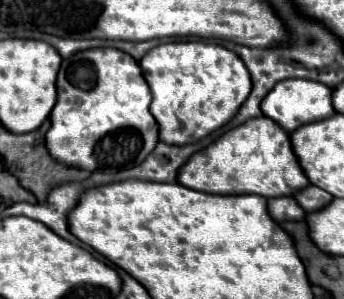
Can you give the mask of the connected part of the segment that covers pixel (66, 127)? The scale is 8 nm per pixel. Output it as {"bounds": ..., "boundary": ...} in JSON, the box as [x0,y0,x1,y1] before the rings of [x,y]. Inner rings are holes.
{"bounds":[47,47,159,171],"boundary":[[[97,47],[75,53],[73,57],[61,63],[57,75],[57,103],[49,115],[51,129],[47,131],[47,149],[53,159],[59,163],[87,169],[87,171],[105,171],[105,169],[129,169],[139,165],[159,143],[159,125],[149,111],[151,91],[143,79],[139,63],[113,47]]]}

